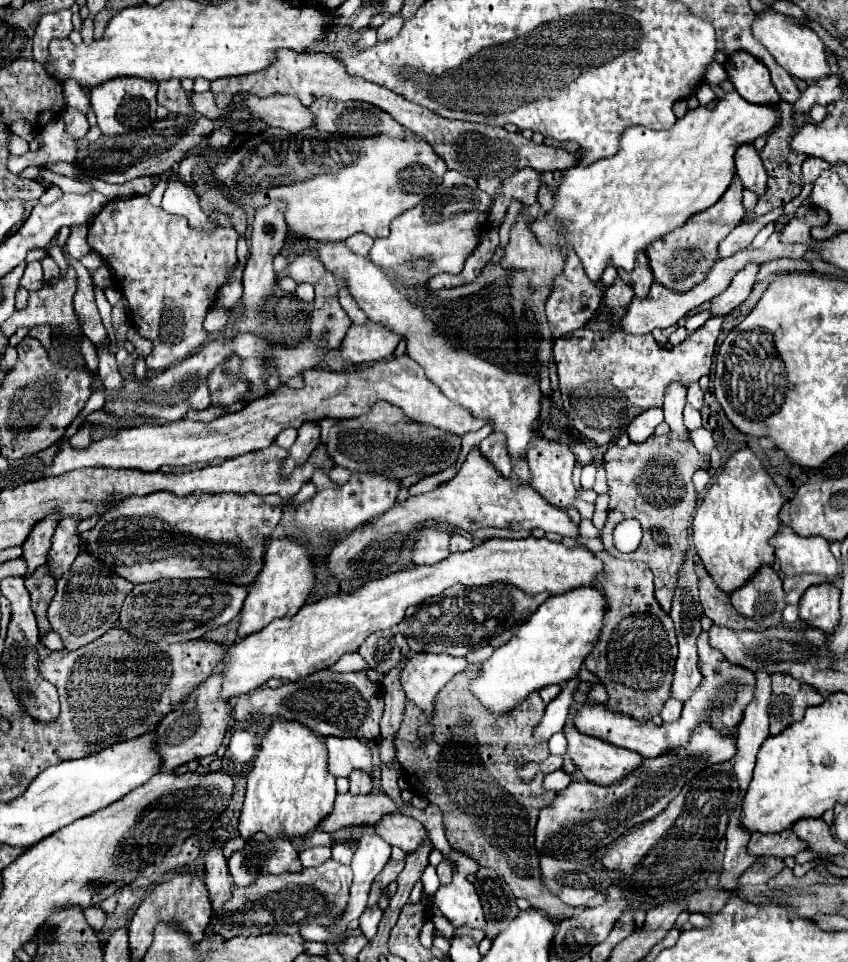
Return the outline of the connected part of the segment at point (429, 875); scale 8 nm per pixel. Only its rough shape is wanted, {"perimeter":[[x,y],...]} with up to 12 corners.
{"perimeter":[[429,864],[423,870],[423,888],[433,894],[439,888],[435,868]]}

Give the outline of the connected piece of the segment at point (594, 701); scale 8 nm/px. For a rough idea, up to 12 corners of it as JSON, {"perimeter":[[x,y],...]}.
{"perimeter":[[591,684],[585,704],[597,706],[607,700],[601,684]]}

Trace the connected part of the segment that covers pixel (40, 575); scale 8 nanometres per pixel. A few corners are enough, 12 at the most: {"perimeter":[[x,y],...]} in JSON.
{"perimeter":[[47,564],[25,586],[31,594],[39,632],[51,630],[47,608],[55,596],[55,578]]}

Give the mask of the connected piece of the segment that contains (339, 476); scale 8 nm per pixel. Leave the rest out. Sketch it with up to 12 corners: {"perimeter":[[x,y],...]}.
{"perimeter":[[339,465],[326,474],[339,485],[345,484],[351,472]]}

